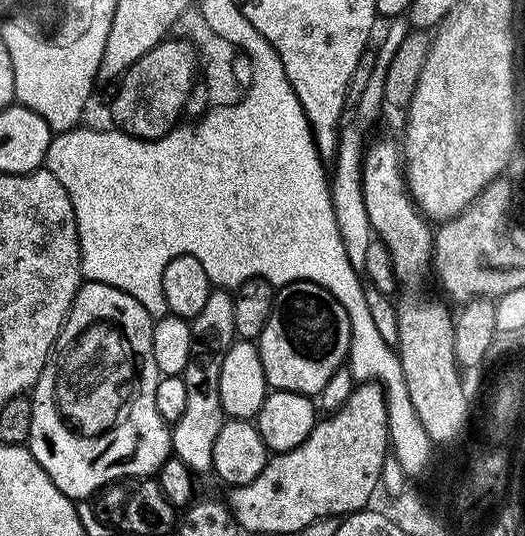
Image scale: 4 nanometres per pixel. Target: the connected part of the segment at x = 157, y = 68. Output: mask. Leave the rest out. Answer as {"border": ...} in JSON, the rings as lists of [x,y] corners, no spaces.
{"border":[[[165,38],[146,54],[142,54],[118,80],[120,89],[112,100],[112,120],[119,131],[137,136],[140,140],[157,140],[172,128],[177,127],[179,116],[184,112],[184,103],[190,94],[191,86],[198,80],[198,53],[187,39]]]}

